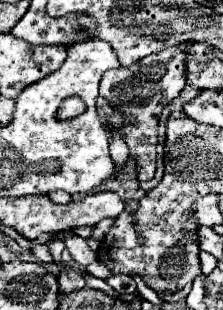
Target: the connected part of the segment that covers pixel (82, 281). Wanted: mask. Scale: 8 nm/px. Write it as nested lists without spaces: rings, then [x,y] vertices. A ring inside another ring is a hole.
[[[66,266],[60,270],[58,274],[58,284],[60,284],[60,292],[74,292],[74,290],[80,290],[86,286],[86,278],[84,278],[84,272],[80,268],[74,266]]]

